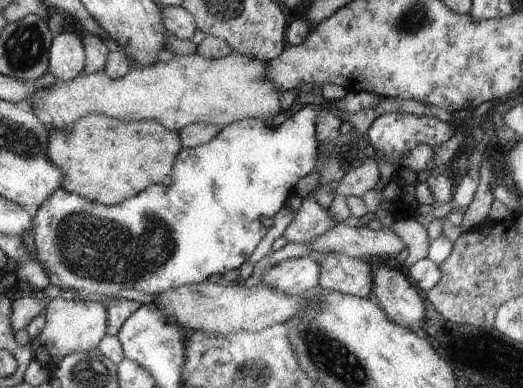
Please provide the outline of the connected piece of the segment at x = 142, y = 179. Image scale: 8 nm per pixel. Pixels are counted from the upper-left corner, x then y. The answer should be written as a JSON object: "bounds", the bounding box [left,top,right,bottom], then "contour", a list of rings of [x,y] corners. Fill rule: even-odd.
{"bounds":[49,115,183,206],"contour":[[[106,115],[79,118],[70,130],[49,128],[49,159],[64,173],[61,187],[92,202],[112,206],[141,194],[151,184],[169,187],[175,161],[183,150],[180,137],[153,121],[117,121]]]}

